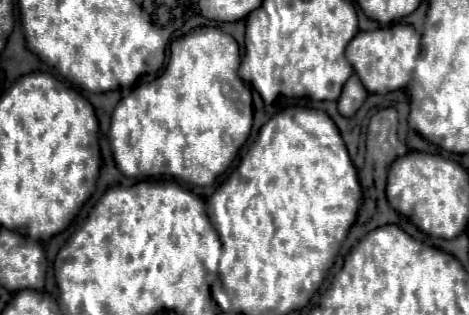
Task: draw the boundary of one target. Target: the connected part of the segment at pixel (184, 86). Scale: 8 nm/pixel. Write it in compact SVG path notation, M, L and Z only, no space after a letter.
M198 27L174 39L166 69L154 81L138 85L112 113L108 139L118 169L136 179L170 175L190 185L212 185L230 167L252 129L252 95L238 77L238 67L240 47L236 39L216 27Z

